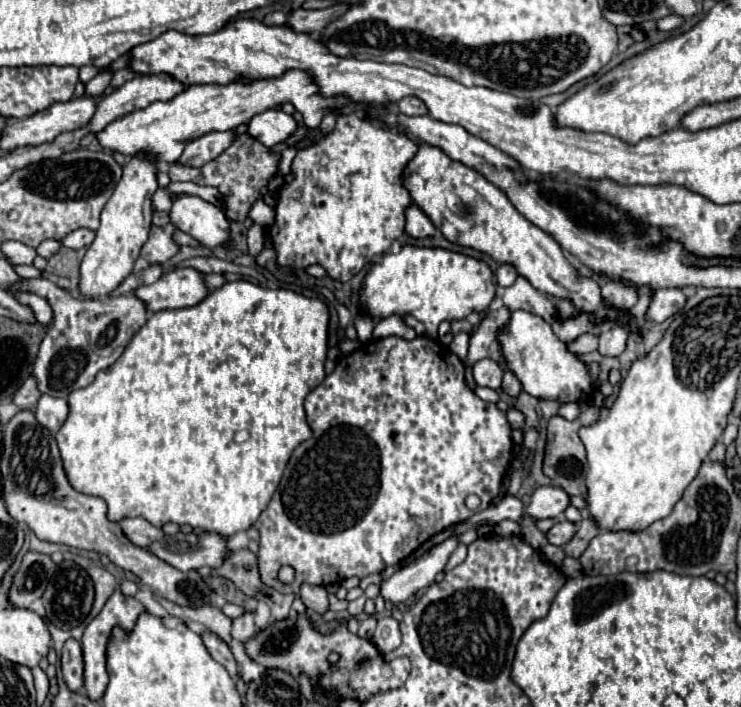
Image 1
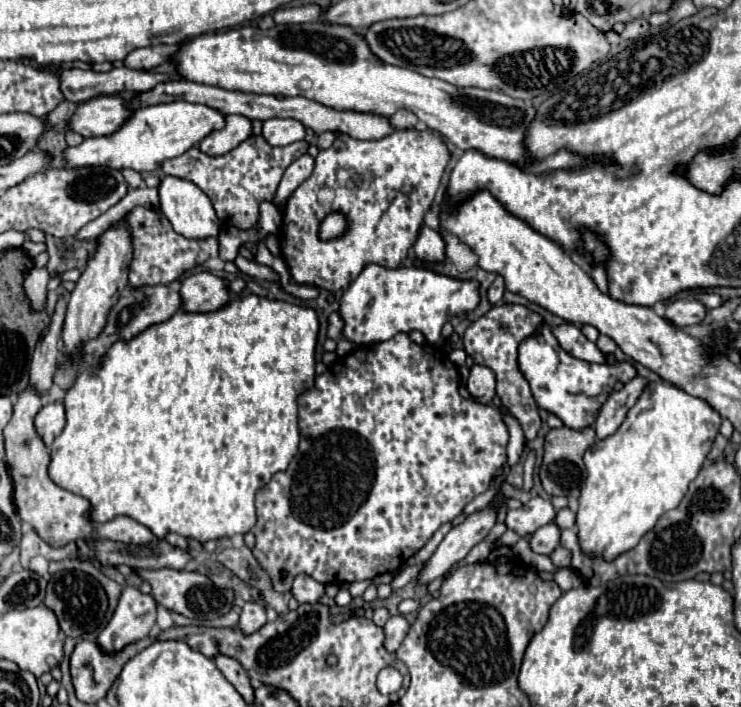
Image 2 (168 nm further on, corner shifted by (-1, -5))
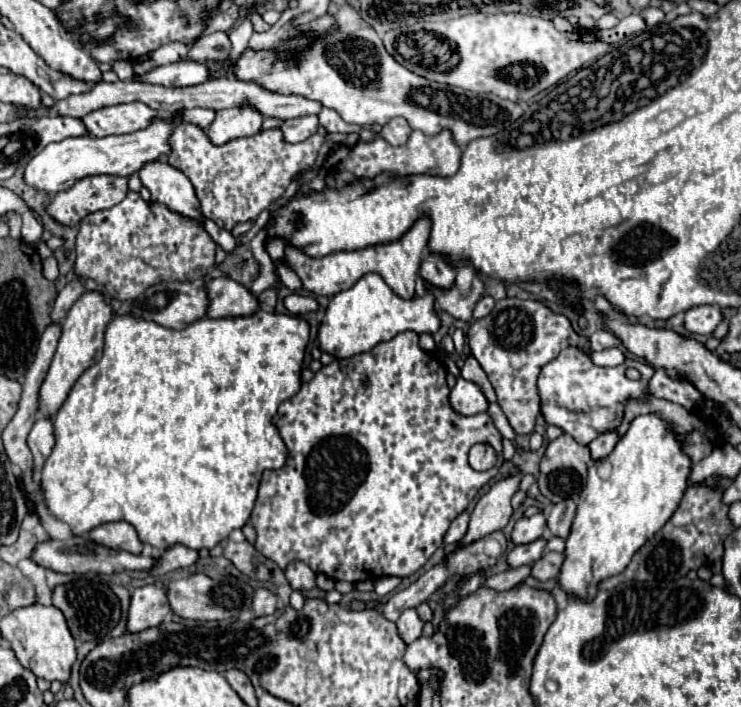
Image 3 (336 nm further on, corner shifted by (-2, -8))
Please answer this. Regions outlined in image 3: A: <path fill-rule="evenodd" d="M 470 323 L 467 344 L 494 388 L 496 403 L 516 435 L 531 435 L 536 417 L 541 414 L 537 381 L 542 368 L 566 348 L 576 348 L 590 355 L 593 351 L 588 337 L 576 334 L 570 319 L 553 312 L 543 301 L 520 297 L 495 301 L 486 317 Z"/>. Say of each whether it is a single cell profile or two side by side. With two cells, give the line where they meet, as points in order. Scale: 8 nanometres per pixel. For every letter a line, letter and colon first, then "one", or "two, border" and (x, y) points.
A: one

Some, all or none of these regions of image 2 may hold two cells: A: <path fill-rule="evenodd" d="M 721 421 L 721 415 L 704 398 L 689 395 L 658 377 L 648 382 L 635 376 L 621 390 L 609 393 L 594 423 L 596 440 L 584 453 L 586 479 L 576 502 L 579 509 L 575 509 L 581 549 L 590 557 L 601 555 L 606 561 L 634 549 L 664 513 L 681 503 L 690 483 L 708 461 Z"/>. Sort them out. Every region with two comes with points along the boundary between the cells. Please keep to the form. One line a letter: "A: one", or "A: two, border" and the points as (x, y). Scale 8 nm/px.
A: two, border (647, 381), (617, 428), (604, 437), (596, 438)

